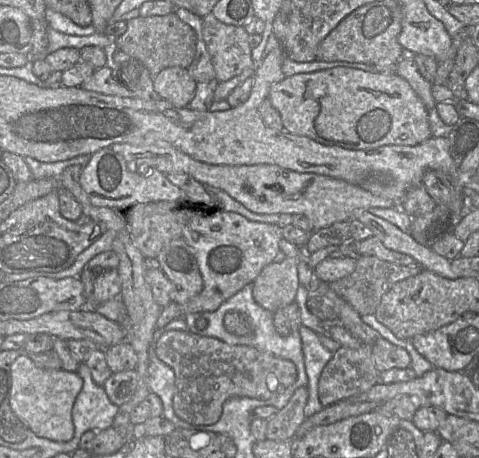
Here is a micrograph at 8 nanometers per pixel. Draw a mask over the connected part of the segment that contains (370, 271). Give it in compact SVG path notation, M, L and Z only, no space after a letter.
M361 255L355 257L355 270L350 275L329 283L329 287L338 296L348 302L360 316L374 314L382 296L389 291L395 283L415 276L423 269L417 264L407 266L396 265L375 256Z

